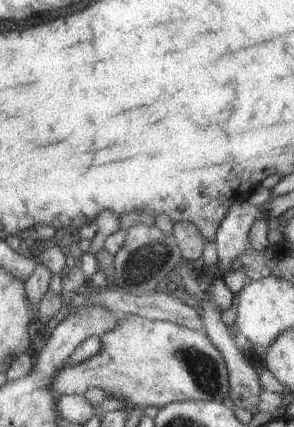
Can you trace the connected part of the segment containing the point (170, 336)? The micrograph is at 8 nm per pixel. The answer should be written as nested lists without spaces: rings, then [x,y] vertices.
[[[139,314],[122,316],[121,321],[101,336],[103,349],[99,355],[79,365],[67,365],[58,371],[54,381],[57,395],[84,394],[91,388],[104,389],[107,395],[120,395],[129,407],[147,405],[163,408],[171,402],[185,400],[222,402],[228,396],[228,373],[223,356],[204,332],[190,330],[167,320],[150,320]]]

